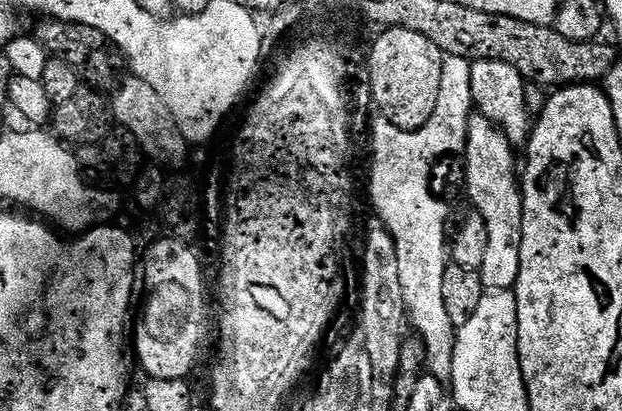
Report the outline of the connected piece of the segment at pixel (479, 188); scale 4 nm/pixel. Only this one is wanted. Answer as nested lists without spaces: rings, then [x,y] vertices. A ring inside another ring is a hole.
[[[481,112],[470,115],[466,149],[464,151],[464,169],[466,174],[465,193],[470,194],[472,201],[478,205],[477,213],[485,221],[488,236],[488,248],[484,253],[484,262],[480,269],[482,284],[486,290],[513,290],[520,276],[520,244],[522,243],[522,225],[524,224],[524,208],[522,207],[522,188],[519,171],[514,171],[515,147],[506,139],[506,133],[490,118]]]

